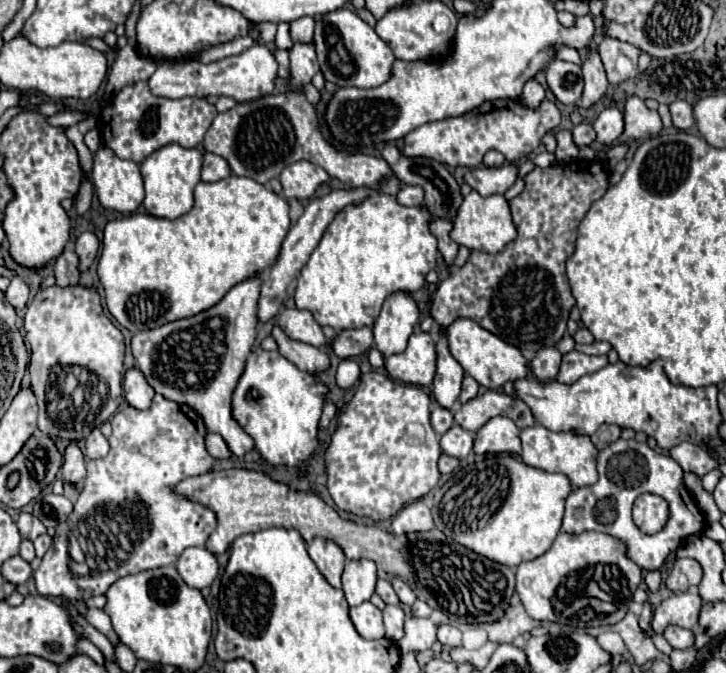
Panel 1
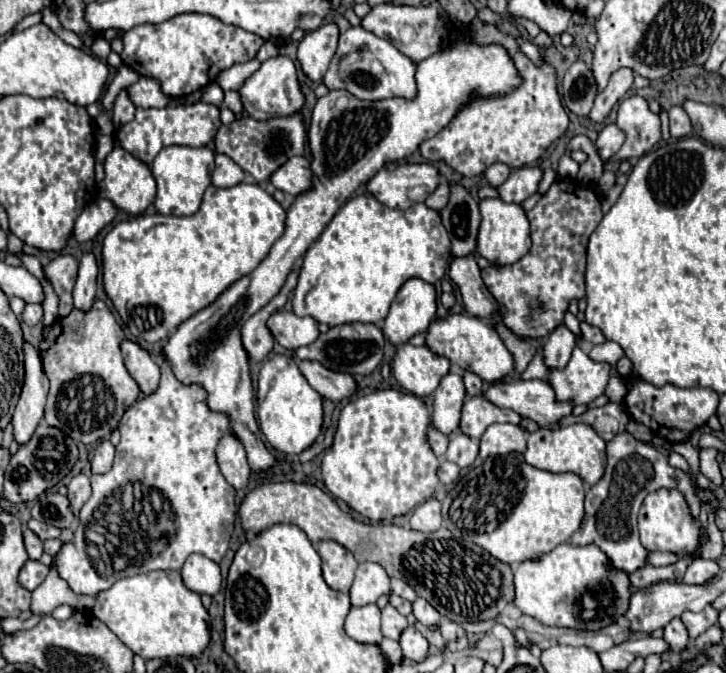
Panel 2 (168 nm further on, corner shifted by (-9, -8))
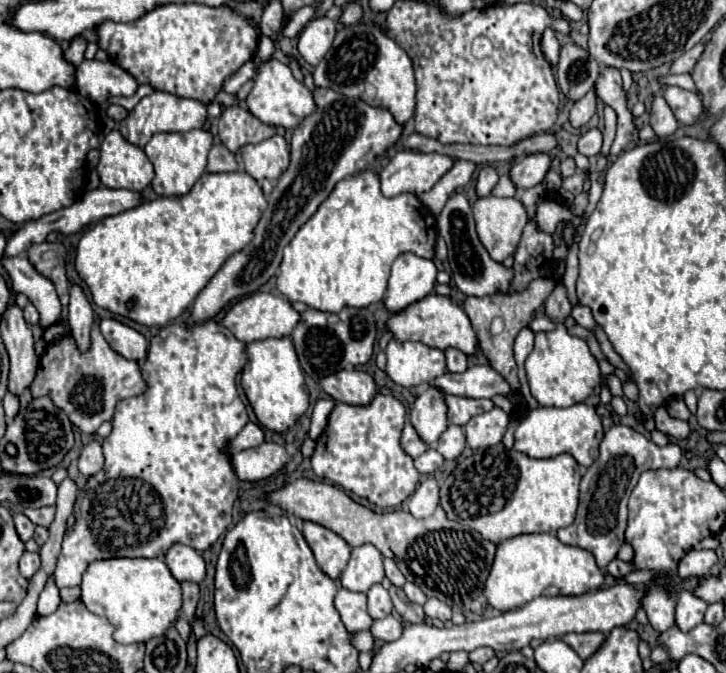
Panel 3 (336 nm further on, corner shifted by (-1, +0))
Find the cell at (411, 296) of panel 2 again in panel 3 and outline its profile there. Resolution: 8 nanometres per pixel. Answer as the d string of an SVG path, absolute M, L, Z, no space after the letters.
M413 253L399 255L393 263L387 293L385 293L385 309L387 313L399 313L407 309L411 303L433 293L437 269L433 261L421 259Z

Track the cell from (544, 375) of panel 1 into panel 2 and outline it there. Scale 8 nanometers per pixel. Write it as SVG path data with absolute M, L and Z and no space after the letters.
M565 325L555 327L555 331L551 331L551 335L543 347L545 365L547 367L565 367L575 345L577 345L577 339Z

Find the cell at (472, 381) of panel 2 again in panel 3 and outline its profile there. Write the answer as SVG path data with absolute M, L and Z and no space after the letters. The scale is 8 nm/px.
M447 349L447 371L451 373L459 373L459 371L467 371L467 355L457 351L457 349Z

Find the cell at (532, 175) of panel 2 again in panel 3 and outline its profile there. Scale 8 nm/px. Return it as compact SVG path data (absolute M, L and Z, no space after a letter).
M533 153L527 155L525 159L513 163L509 177L513 181L513 185L517 189L527 189L527 187L535 187L537 183L543 181L545 173L549 171L549 155L547 153Z

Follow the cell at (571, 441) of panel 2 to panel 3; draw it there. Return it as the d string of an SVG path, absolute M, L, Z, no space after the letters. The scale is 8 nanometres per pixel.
M577 403L571 407L539 407L531 409L515 429L515 445L513 449L519 453L525 453L535 459L551 459L555 455L569 453L573 459L589 467L595 459L595 447L603 439L603 427L601 427L601 417L595 413L595 407L587 403Z

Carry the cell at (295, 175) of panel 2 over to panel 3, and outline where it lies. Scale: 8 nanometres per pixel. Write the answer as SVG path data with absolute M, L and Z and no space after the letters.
M281 135L269 137L257 145L245 145L241 149L241 157L245 161L245 171L257 179L273 179L277 181L279 175L287 169L289 163L289 145Z

